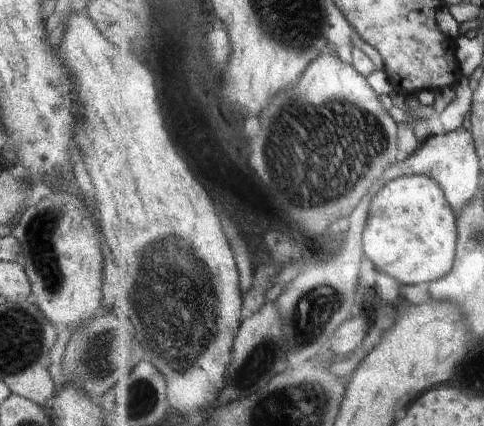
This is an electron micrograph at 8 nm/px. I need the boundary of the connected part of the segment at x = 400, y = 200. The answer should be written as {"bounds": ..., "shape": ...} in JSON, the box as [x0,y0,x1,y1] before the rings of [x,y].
{"bounds":[365,176,458,285],"shape":[[[429,176],[401,177],[397,181],[391,181],[373,201],[369,227],[365,231],[365,253],[379,271],[385,271],[405,285],[432,284],[454,271],[458,259],[457,225],[457,215],[437,181],[433,181]]]}

